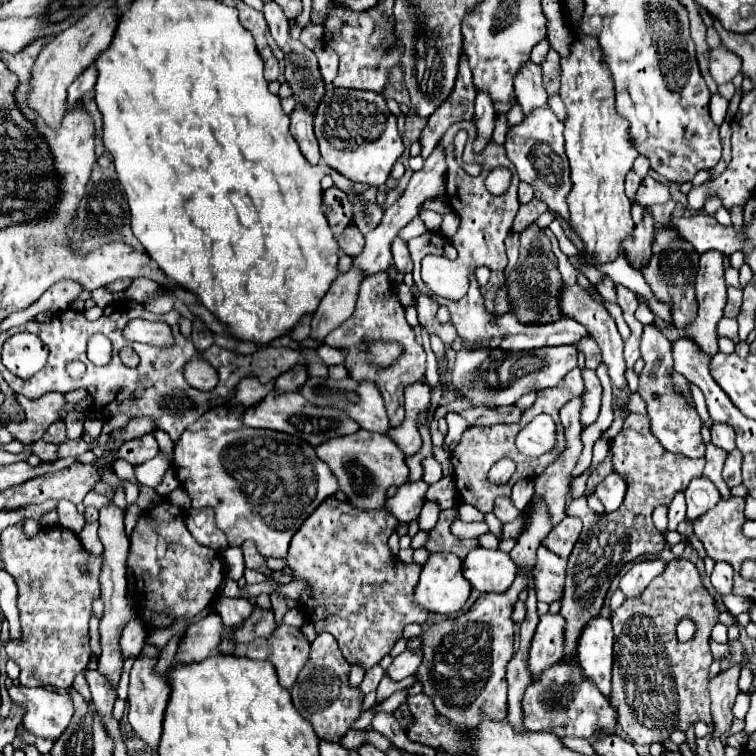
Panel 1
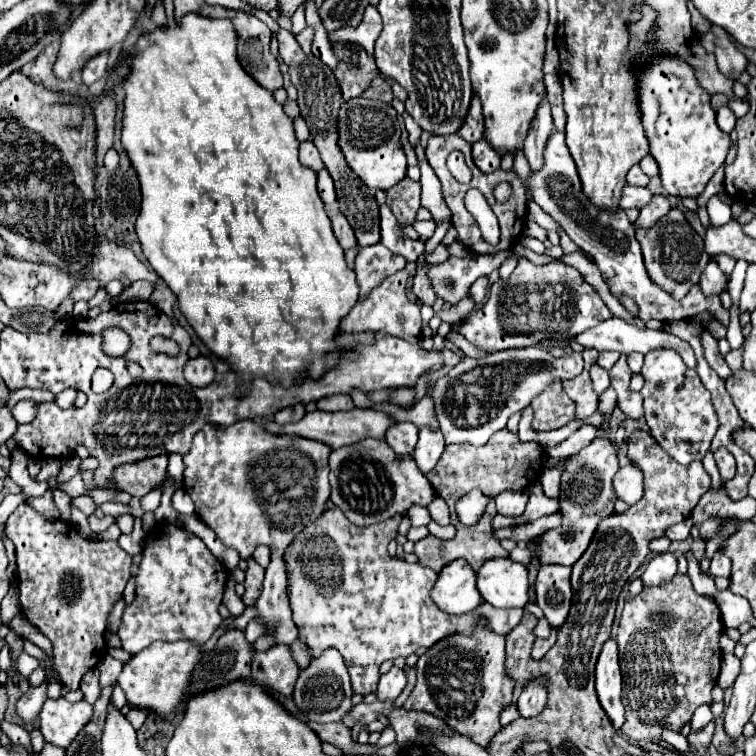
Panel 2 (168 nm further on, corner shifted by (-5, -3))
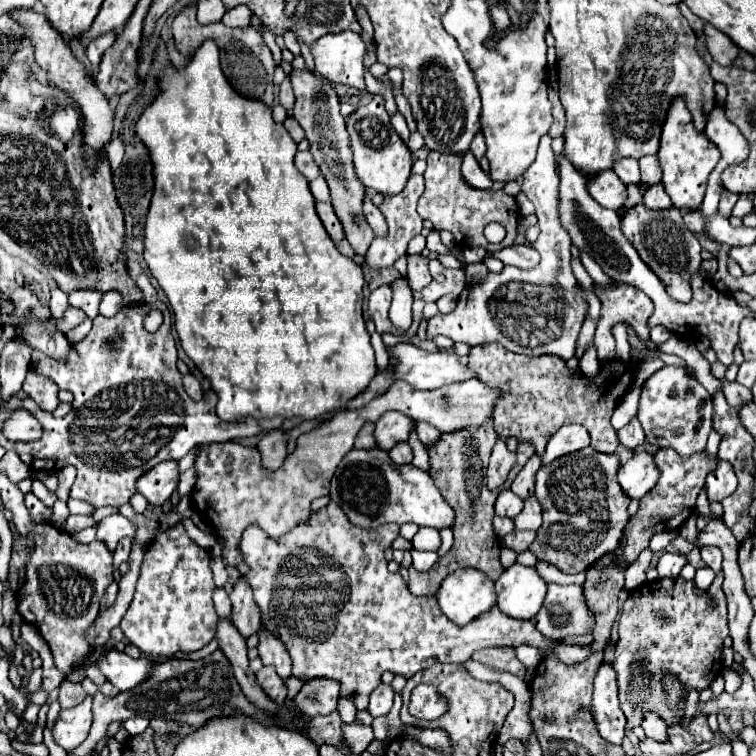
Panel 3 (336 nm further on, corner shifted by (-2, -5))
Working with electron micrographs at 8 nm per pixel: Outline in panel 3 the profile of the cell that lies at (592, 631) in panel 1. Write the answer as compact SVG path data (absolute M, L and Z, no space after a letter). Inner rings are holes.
M601 664L595 676L591 712L599 734L613 744L621 744L625 736L625 714L619 708L617 674L611 664Z

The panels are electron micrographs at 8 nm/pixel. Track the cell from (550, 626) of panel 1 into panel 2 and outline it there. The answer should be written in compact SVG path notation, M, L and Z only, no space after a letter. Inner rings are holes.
M538 680L528 684L528 688L524 688L524 692L520 694L520 698L516 702L522 718L538 716L544 710L544 704L546 704L546 688Z

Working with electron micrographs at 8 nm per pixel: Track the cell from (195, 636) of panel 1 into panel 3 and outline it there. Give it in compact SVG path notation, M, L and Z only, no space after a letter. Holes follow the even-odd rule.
M117 650L109 652L97 662L107 680L121 692L133 690L133 686L141 686L141 682L149 678L149 672L153 672L153 666L157 666L157 662L151 658L129 658Z

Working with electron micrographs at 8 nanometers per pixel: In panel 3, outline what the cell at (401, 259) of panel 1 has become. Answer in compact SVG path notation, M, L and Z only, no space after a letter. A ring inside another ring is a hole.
M367 196L367 198L365 198L365 202L363 202L363 214L365 214L365 218L367 218L369 226L373 228L375 236L385 238L385 234L387 234L387 222L385 222L385 216L381 214L381 210L379 210L377 206L373 206L373 204L371 204L369 196Z

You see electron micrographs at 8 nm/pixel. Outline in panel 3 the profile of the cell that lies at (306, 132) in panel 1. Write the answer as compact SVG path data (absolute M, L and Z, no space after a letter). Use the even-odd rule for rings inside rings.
M309 150L295 154L295 166L297 166L297 170L299 170L307 180L313 180L313 178L317 178L317 176L321 174Z

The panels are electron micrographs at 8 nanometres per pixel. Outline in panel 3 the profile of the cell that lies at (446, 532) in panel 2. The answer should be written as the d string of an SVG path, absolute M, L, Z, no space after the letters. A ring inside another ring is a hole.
M411 550L411 554L413 554L413 564L415 564L415 568L419 570L429 570L437 560L439 560L439 554L437 554L437 550Z

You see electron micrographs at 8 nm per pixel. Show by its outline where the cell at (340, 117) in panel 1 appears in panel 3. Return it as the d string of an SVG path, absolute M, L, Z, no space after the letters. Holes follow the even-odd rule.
M377 94L367 106L357 108L351 116L347 116L347 132L351 136L351 150L355 172L365 188L375 190L379 194L397 194L405 188L405 182L411 174L411 152L401 142L401 138L393 132L389 122L389 114L385 112L383 98Z

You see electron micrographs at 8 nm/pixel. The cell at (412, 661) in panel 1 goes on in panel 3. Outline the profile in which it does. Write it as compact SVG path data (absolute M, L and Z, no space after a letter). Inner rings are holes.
M379 684L377 686L377 690L373 690L373 694L371 694L371 700L369 700L369 712L371 712L371 716L385 716L385 714L389 714L389 710L391 710L391 706L393 706L393 696L395 696L395 692L393 692L393 686L391 684Z

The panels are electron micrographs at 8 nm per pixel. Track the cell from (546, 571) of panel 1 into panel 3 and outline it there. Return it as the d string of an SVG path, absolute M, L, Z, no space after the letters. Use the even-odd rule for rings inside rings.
M547 584L547 596L537 612L535 626L547 638L579 636L587 634L593 628L591 612L585 606L581 586L559 586Z

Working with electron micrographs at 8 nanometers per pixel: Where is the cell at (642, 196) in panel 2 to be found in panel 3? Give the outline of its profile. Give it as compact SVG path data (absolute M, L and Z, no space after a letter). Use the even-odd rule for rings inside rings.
M605 170L591 178L587 190L601 206L611 210L621 210L627 202L627 186L617 178L617 174L613 174L613 170Z

